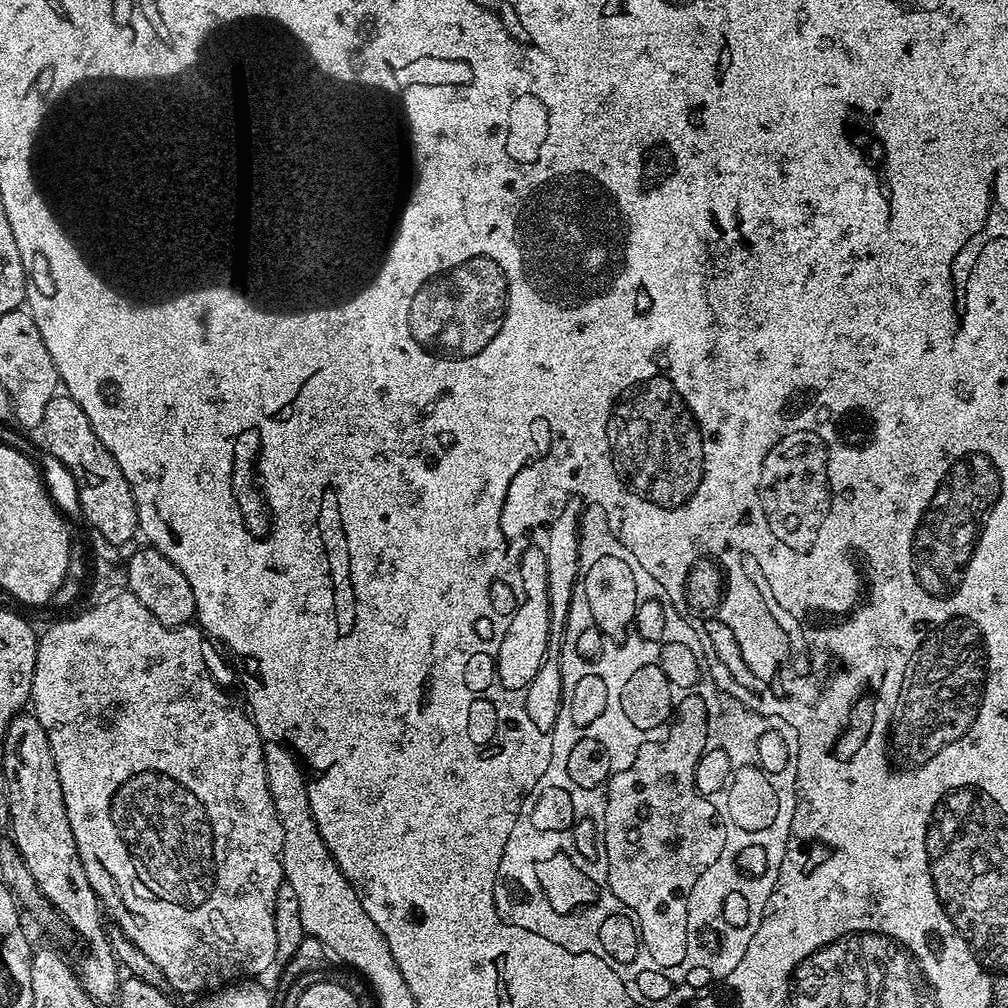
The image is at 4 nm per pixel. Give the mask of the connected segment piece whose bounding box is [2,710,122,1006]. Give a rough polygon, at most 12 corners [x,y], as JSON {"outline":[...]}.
{"outline":[[28,710],[2,737],[11,843],[84,939],[97,1005],[122,979],[70,830],[58,766]]}

